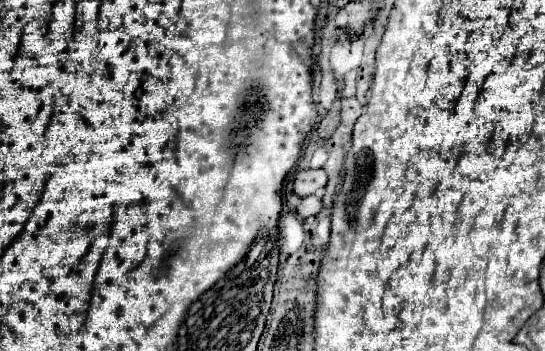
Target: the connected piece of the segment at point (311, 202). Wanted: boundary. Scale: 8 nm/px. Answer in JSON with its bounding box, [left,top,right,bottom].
[296,196,322,218]

